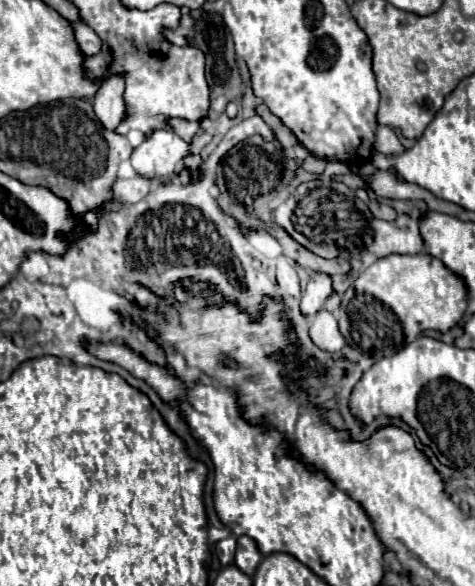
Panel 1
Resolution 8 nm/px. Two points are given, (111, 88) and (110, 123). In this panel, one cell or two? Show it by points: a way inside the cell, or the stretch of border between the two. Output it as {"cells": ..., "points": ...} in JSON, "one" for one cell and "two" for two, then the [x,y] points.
{"cells":"one","points":[[106,118]]}

